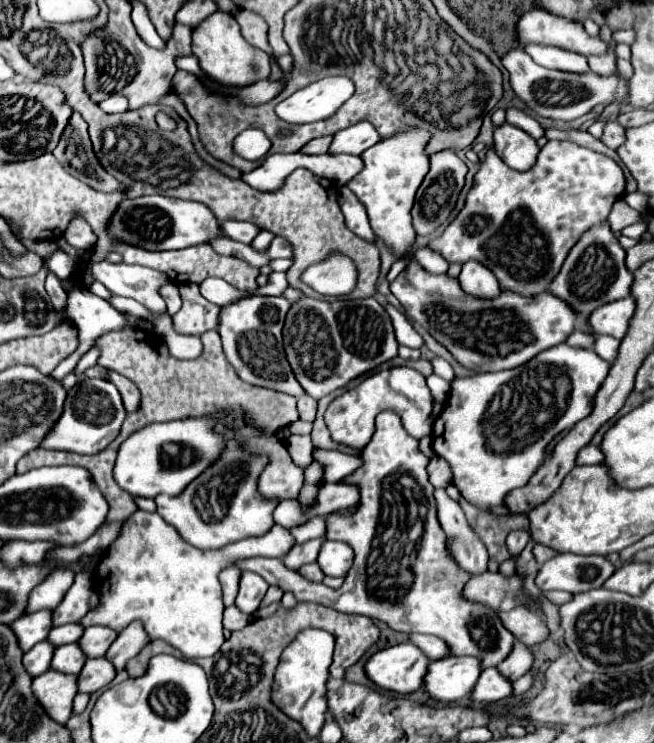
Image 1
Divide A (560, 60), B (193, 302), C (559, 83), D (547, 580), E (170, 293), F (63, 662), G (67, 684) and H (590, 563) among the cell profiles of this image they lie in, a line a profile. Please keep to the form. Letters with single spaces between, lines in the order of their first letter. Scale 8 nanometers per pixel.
A
B
C
D H
E
F
G

